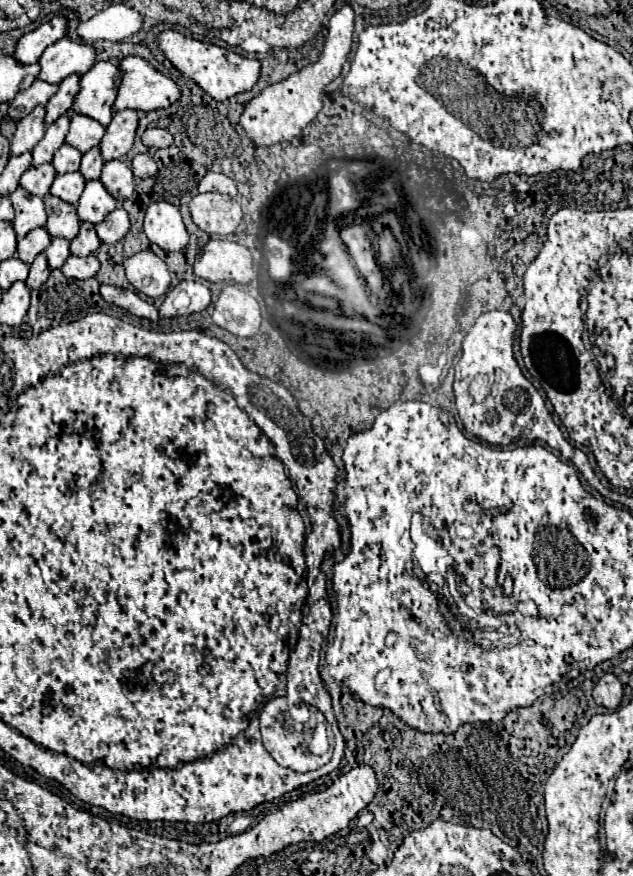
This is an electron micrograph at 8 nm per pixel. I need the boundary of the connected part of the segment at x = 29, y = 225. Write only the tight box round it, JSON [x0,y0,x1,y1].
[10,187,46,239]

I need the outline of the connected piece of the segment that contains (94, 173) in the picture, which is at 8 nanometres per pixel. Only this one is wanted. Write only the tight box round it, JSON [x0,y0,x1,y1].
[78,147,104,181]

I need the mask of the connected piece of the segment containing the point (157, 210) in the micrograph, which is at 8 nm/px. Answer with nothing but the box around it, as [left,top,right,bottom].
[144,201,188,251]

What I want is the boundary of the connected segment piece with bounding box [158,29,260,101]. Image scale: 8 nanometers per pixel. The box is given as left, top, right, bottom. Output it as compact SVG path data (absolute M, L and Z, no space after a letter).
M166 29L158 35L158 49L184 77L196 81L196 85L200 85L216 101L226 101L228 97L232 97L236 93L252 89L260 77L260 61L242 57L242 55L238 55L230 49L218 47L214 43L196 41L192 37L186 37L186 35L174 31L174 29Z

